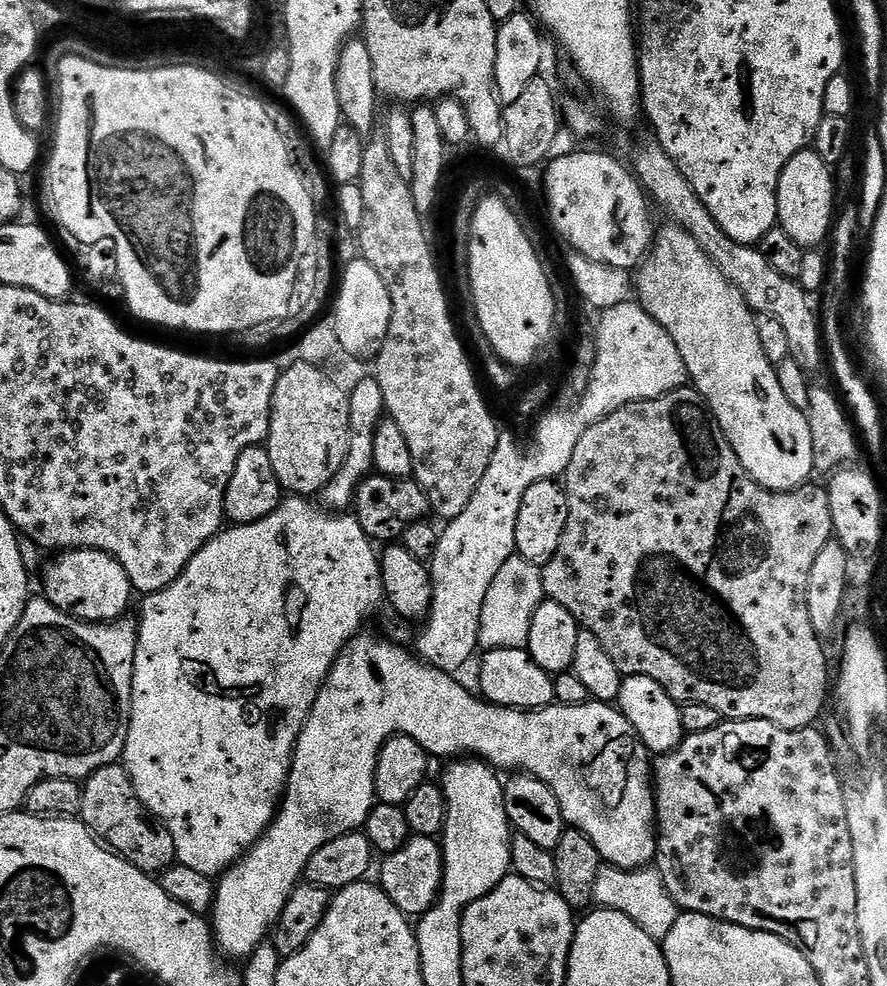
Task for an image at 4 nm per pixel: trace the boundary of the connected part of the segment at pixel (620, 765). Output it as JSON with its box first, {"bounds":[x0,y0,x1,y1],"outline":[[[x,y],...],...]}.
{"bounds":[210,634,658,958],"outline":[[[357,634],[354,639],[351,640],[347,646],[344,647],[343,650],[340,651],[340,657],[334,662],[334,666],[332,667],[332,672],[328,675],[328,683],[322,686],[322,690],[318,694],[318,698],[314,702],[314,706],[310,710],[310,714],[308,715],[308,721],[304,723],[302,726],[302,730],[300,731],[300,737],[298,738],[298,742],[296,743],[296,753],[292,755],[292,769],[288,772],[288,782],[284,790],[283,797],[280,802],[280,807],[277,811],[275,818],[272,819],[272,825],[266,829],[262,833],[262,835],[258,838],[258,842],[255,844],[254,847],[248,849],[247,852],[244,853],[243,856],[240,857],[239,861],[232,865],[231,868],[228,869],[227,872],[223,873],[219,877],[218,883],[216,884],[216,901],[212,903],[212,911],[210,913],[210,927],[214,933],[214,939],[218,945],[219,951],[223,953],[225,957],[232,958],[230,956],[242,956],[242,958],[248,958],[252,955],[252,951],[258,947],[259,944],[265,943],[269,939],[270,933],[273,928],[276,926],[276,920],[282,914],[282,910],[286,906],[286,902],[290,898],[290,894],[296,888],[296,885],[301,883],[302,877],[304,876],[304,871],[306,870],[306,866],[310,862],[310,858],[314,858],[314,854],[318,854],[318,850],[322,850],[322,846],[326,846],[326,842],[330,842],[334,838],[338,838],[342,834],[350,834],[351,832],[358,832],[363,829],[364,823],[368,820],[368,815],[372,813],[372,809],[376,807],[378,801],[376,799],[376,767],[378,766],[378,754],[382,750],[382,746],[390,739],[392,736],[409,736],[410,738],[414,738],[419,742],[421,746],[424,747],[426,751],[428,751],[429,757],[436,758],[436,756],[452,756],[448,758],[468,758],[468,757],[475,757],[475,759],[492,765],[493,768],[497,770],[503,770],[505,768],[508,771],[508,774],[527,774],[533,776],[534,778],[538,778],[542,783],[548,784],[550,786],[550,790],[553,794],[558,798],[558,802],[560,803],[560,809],[562,810],[562,814],[564,815],[564,823],[565,825],[571,826],[576,828],[582,834],[586,834],[586,838],[590,838],[590,842],[594,842],[594,846],[598,850],[598,854],[600,855],[601,861],[607,862],[611,867],[614,868],[627,868],[629,870],[634,868],[646,868],[649,867],[655,861],[656,858],[656,838],[658,835],[658,825],[656,822],[656,798],[654,795],[654,776],[653,773],[650,771],[650,760],[648,764],[648,759],[650,759],[650,753],[647,748],[644,747],[643,742],[638,738],[638,734],[634,730],[634,726],[630,726],[630,722],[627,718],[622,715],[620,712],[619,707],[613,706],[611,703],[608,702],[589,702],[586,704],[558,704],[558,703],[551,703],[546,708],[541,708],[539,710],[525,710],[522,708],[503,708],[502,706],[498,706],[497,704],[490,704],[485,702],[475,691],[472,692],[468,688],[463,688],[462,685],[456,681],[457,677],[453,675],[451,672],[444,672],[440,668],[434,668],[430,664],[424,663],[423,660],[420,659],[419,655],[413,654],[411,651],[410,653],[407,652],[404,648],[399,648],[398,645],[395,644],[392,640],[383,640],[380,636],[364,636],[365,634]]]}

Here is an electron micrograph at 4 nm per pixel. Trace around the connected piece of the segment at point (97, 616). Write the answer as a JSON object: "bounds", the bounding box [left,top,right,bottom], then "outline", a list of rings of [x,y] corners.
{"bounds":[43,548,134,624],"outline":[[[73,548],[60,556],[44,572],[43,595],[55,608],[89,624],[115,622],[125,615],[134,589],[126,570],[110,554],[93,548]]]}

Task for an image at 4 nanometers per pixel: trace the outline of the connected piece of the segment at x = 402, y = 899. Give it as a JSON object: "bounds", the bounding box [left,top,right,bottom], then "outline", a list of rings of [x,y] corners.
{"bounds":[379,835,444,918],"outline":[[[413,835],[397,852],[387,853],[379,861],[379,887],[409,918],[425,916],[436,904],[440,896],[440,887],[444,882],[444,853],[441,845],[433,837]]]}

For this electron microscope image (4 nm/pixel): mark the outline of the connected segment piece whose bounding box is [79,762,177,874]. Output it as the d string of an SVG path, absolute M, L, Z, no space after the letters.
M123 763L97 768L83 781L82 787L84 793L79 819L116 855L149 874L159 874L177 863L170 830L166 830L162 821L157 820L138 798Z

